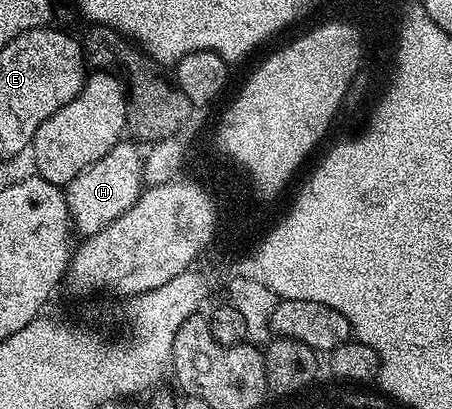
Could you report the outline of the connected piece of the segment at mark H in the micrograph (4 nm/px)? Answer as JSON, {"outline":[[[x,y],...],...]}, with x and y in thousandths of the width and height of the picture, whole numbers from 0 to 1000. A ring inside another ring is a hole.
{"outline":[[[272,342],[254,352],[239,381],[221,381],[212,401],[186,411],[177,430],[159,438],[142,460],[146,496],[155,511],[155,540],[175,575],[197,577],[221,567],[221,557],[239,557],[248,538],[274,528],[292,499],[312,479],[319,447],[314,443],[316,369],[294,345]]]}

